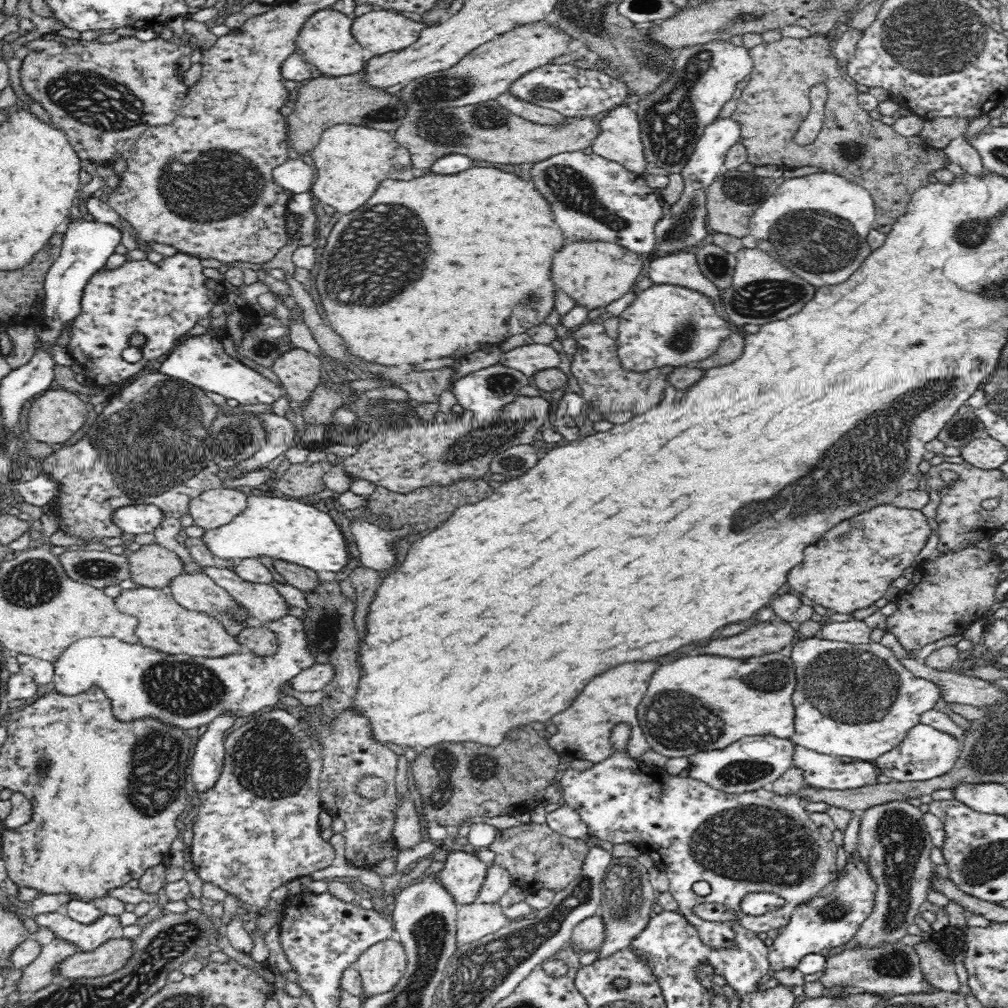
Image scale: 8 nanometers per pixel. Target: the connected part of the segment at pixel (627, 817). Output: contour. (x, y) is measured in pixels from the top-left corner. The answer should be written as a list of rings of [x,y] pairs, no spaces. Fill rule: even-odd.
[[[626,723],[617,724],[611,730],[611,743],[613,746],[612,756],[606,758],[606,760],[600,761],[593,765],[590,769],[580,771],[576,769],[572,769],[569,767],[565,771],[559,774],[557,782],[563,788],[562,793],[562,803],[568,805],[568,807],[572,808],[579,816],[582,818],[582,823],[586,825],[587,832],[590,835],[598,837],[606,842],[610,842],[613,845],[615,844],[624,844],[624,843],[632,843],[632,845],[636,846],[641,853],[649,853],[652,854],[653,860],[655,862],[655,867],[659,867],[663,870],[666,875],[668,875],[668,879],[670,879],[670,893],[675,898],[678,903],[678,909],[676,910],[678,913],[682,913],[696,929],[698,929],[698,935],[700,935],[700,939],[703,940],[703,944],[710,946],[711,948],[715,948],[715,950],[722,950],[722,948],[734,948],[734,946],[729,946],[730,943],[734,941],[735,932],[732,930],[732,923],[730,921],[727,922],[710,922],[703,920],[702,918],[696,916],[694,913],[694,906],[698,906],[698,904],[704,904],[704,902],[716,902],[716,904],[722,904],[729,910],[735,912],[737,918],[737,924],[746,928],[746,930],[750,930],[755,933],[759,932],[768,932],[772,930],[772,928],[782,928],[789,923],[794,912],[795,906],[802,904],[804,901],[810,900],[816,893],[822,892],[832,880],[835,879],[837,868],[836,868],[836,858],[837,858],[837,845],[833,840],[833,827],[820,827],[817,826],[809,816],[809,812],[804,808],[803,803],[800,800],[800,797],[796,795],[778,795],[776,792],[769,789],[769,787],[759,788],[755,791],[743,792],[737,795],[736,793],[728,793],[724,791],[720,791],[720,789],[715,789],[712,785],[706,784],[704,781],[696,780],[692,777],[682,777],[680,775],[672,775],[666,772],[664,767],[653,767],[650,765],[641,764],[639,760],[630,757],[628,755],[628,742],[630,742],[630,725]],[[704,881],[707,882],[710,887],[712,887],[712,892],[706,896],[699,896],[694,893],[692,890],[693,884],[696,882]],[[752,892],[772,892],[774,894],[780,895],[786,906],[782,905],[782,914],[780,914],[780,918],[768,918],[768,916],[754,916],[747,915],[741,911],[741,902],[746,894],[750,894]]]

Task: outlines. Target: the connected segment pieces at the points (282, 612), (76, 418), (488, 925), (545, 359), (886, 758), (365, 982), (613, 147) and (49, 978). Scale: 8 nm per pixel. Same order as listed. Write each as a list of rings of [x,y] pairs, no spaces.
[[[206,566],[200,568],[214,582],[226,589],[232,597],[244,605],[257,622],[274,622],[289,616],[289,602],[278,593],[274,585],[248,582],[236,570]]]
[[[48,390],[33,401],[27,416],[32,439],[59,446],[77,430],[87,428],[88,410],[78,394]]]
[[[474,902],[463,904],[456,914],[456,940],[461,944],[475,943],[483,936],[504,928],[512,920],[504,915],[500,903]]]
[[[530,344],[518,346],[514,350],[503,352],[499,366],[514,368],[526,376],[532,378],[536,372],[547,369],[559,368],[562,362],[562,354],[558,354],[554,348],[546,344]]]
[[[920,723],[906,732],[904,740],[896,748],[879,756],[873,763],[881,770],[882,774],[889,776],[894,781],[930,780],[942,776],[954,768],[961,744],[962,741],[954,738],[951,734]]]
[[[397,938],[370,946],[351,966],[360,973],[365,997],[390,992],[404,976],[407,953]]]
[[[619,105],[603,114],[599,122],[601,134],[592,140],[592,152],[621,164],[634,174],[646,175],[648,161],[644,157],[640,121],[636,111],[632,111],[627,105]]]
[[[56,937],[50,943],[43,941],[38,958],[23,968],[22,977],[16,984],[17,991],[36,992],[58,981],[58,964],[77,952],[76,945],[61,938]]]

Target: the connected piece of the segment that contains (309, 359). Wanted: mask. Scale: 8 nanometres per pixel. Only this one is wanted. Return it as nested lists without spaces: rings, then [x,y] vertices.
[[[297,347],[276,358],[271,370],[280,380],[287,401],[305,401],[325,378],[319,358]]]

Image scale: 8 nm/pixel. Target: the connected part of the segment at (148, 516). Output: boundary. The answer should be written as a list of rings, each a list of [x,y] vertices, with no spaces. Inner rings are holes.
[[[149,504],[124,506],[114,510],[112,522],[118,525],[128,538],[137,534],[148,534],[148,532],[156,533],[164,520],[162,512],[162,509]]]

